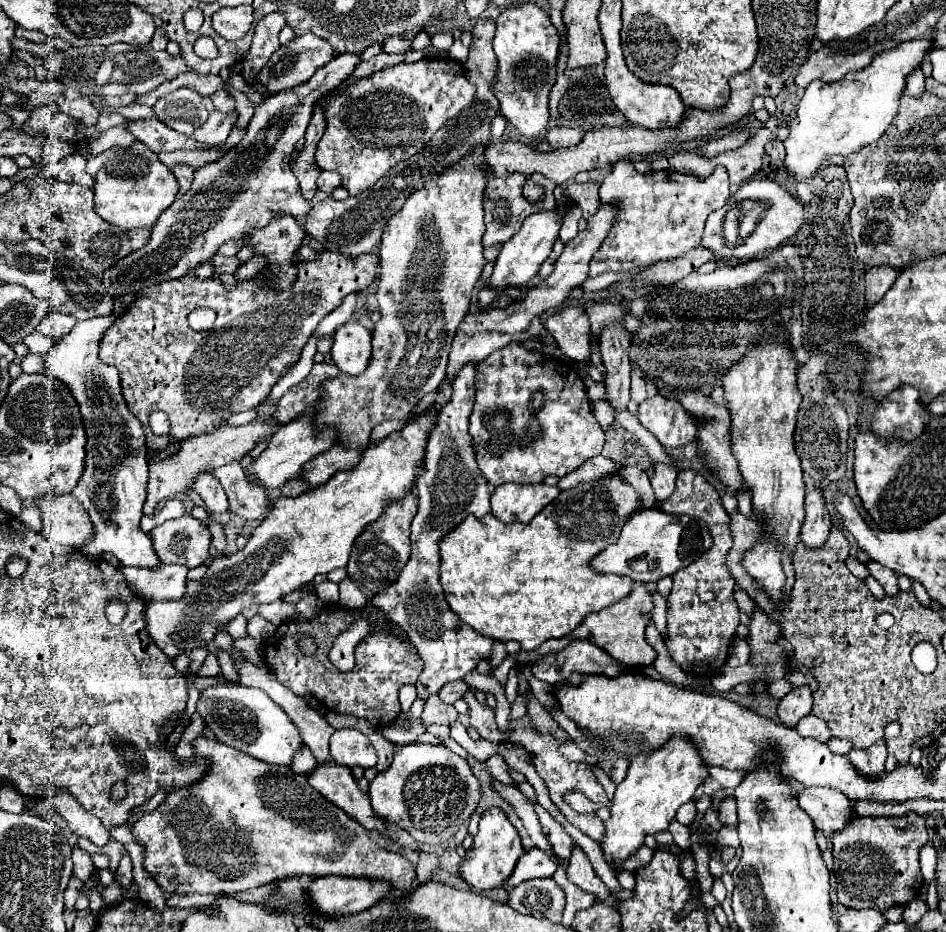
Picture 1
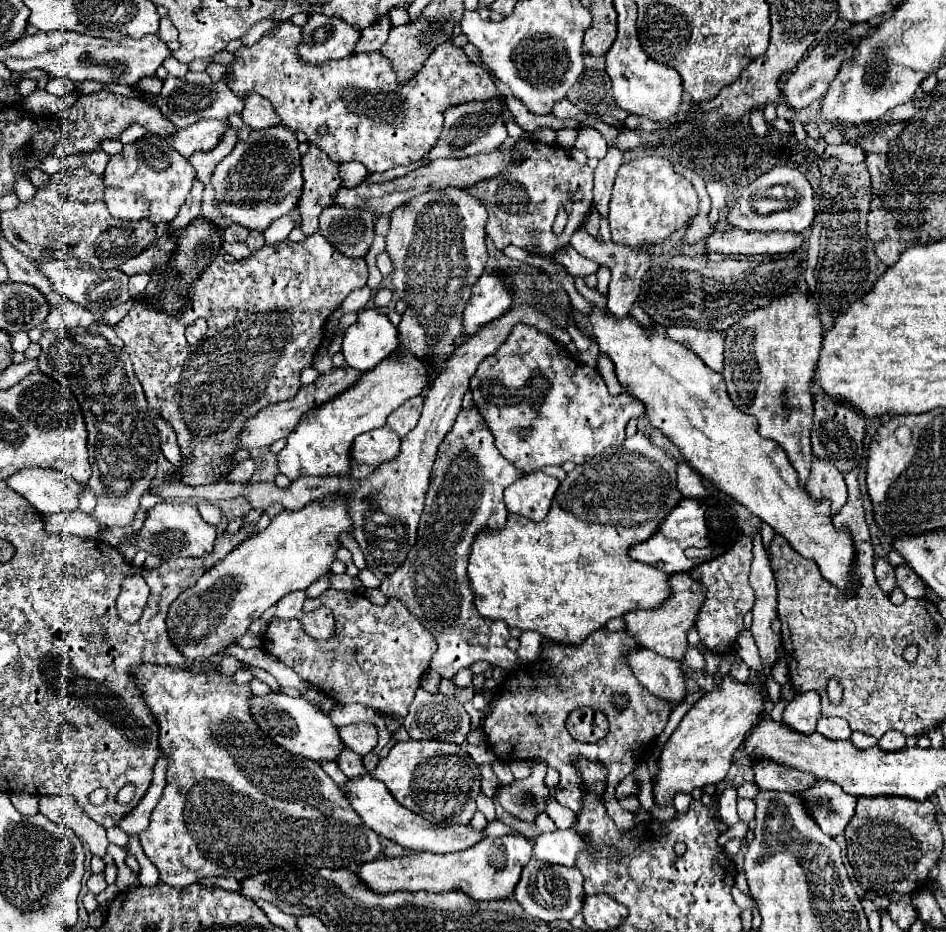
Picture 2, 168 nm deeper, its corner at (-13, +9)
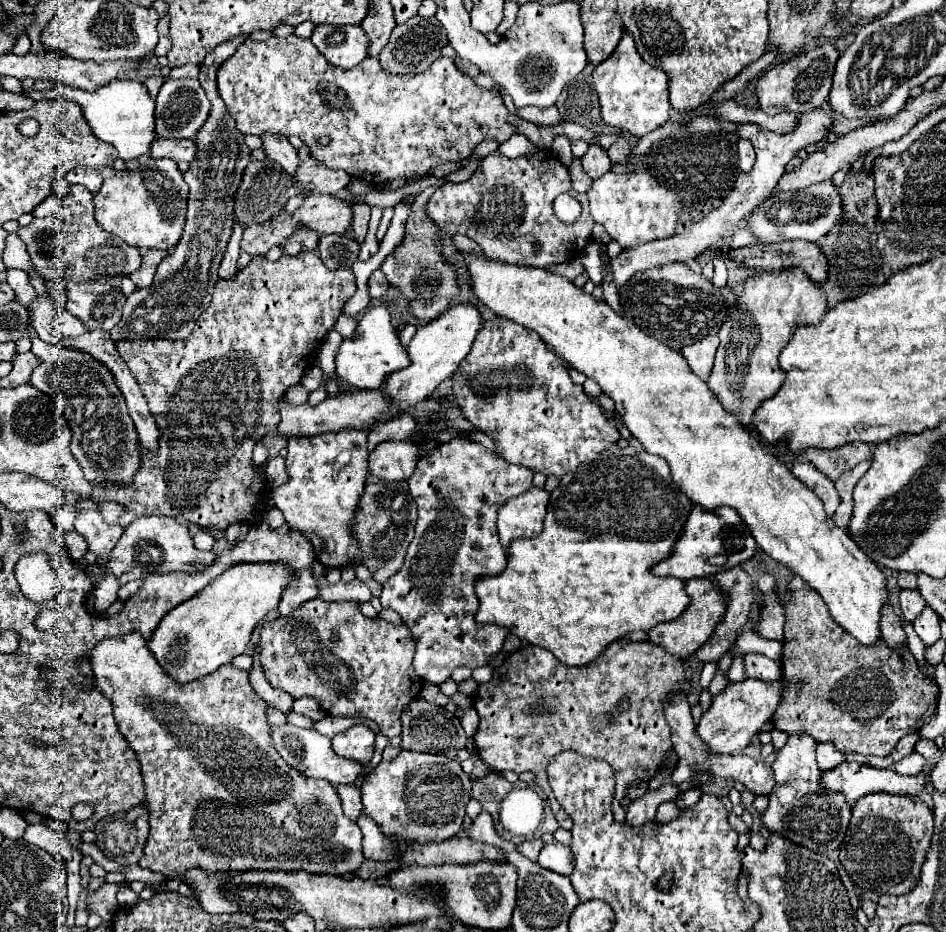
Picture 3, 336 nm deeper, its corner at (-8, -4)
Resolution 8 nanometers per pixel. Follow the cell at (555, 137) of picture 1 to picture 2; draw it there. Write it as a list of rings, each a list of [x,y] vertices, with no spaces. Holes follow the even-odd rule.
[[[583,125],[577,129],[577,141],[575,141],[575,149],[583,151],[587,157],[597,157],[597,159],[603,159],[609,145],[607,141],[603,139],[603,135],[589,127],[589,125]]]

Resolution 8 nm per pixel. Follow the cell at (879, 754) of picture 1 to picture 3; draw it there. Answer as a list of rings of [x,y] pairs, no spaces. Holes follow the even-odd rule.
[[[908,734],[908,736],[904,736],[896,746],[894,746],[894,750],[890,752],[890,758],[892,760],[902,760],[904,756],[908,756],[908,754],[912,754],[914,752],[914,744],[918,742],[918,734]]]

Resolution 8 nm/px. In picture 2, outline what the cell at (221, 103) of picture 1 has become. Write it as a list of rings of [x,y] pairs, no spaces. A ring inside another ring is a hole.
[[[249,93],[249,95],[245,95],[243,103],[245,103],[245,109],[243,109],[241,117],[243,117],[245,125],[249,125],[251,129],[267,129],[271,125],[281,123],[277,113],[273,111],[273,105],[265,97],[261,97],[257,93]]]

